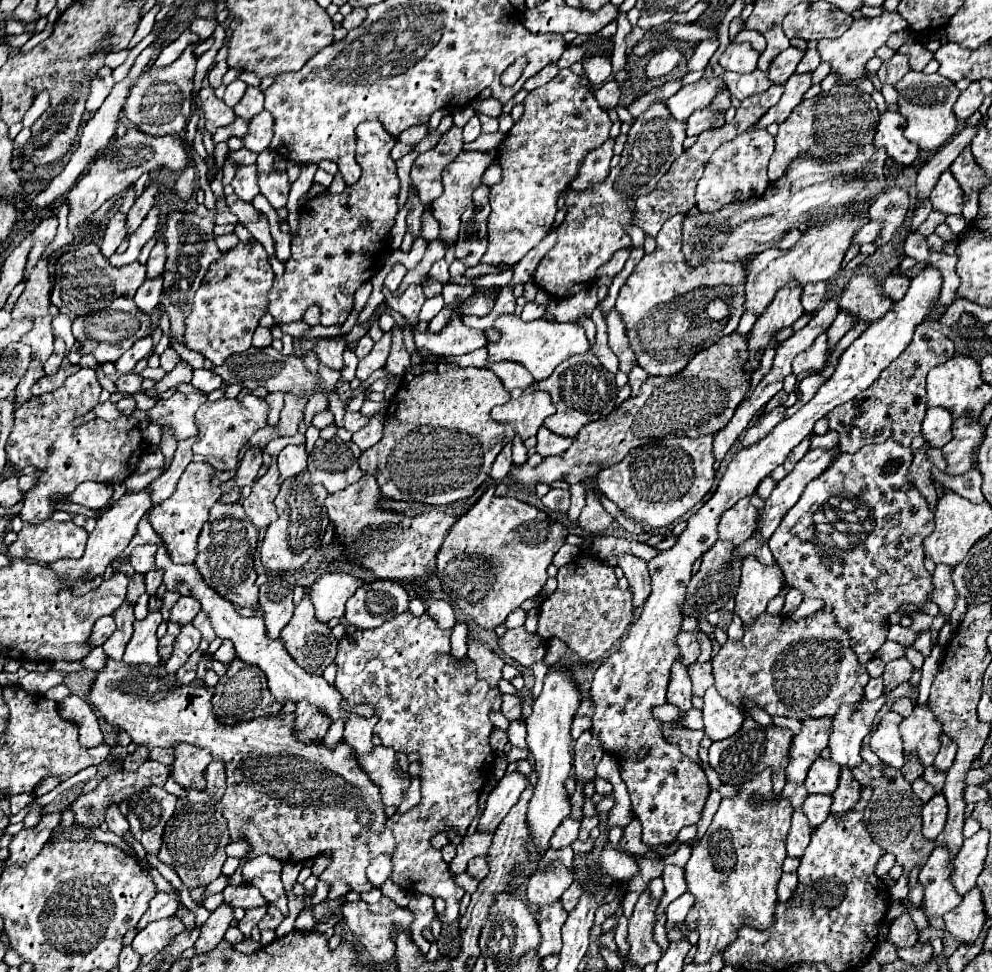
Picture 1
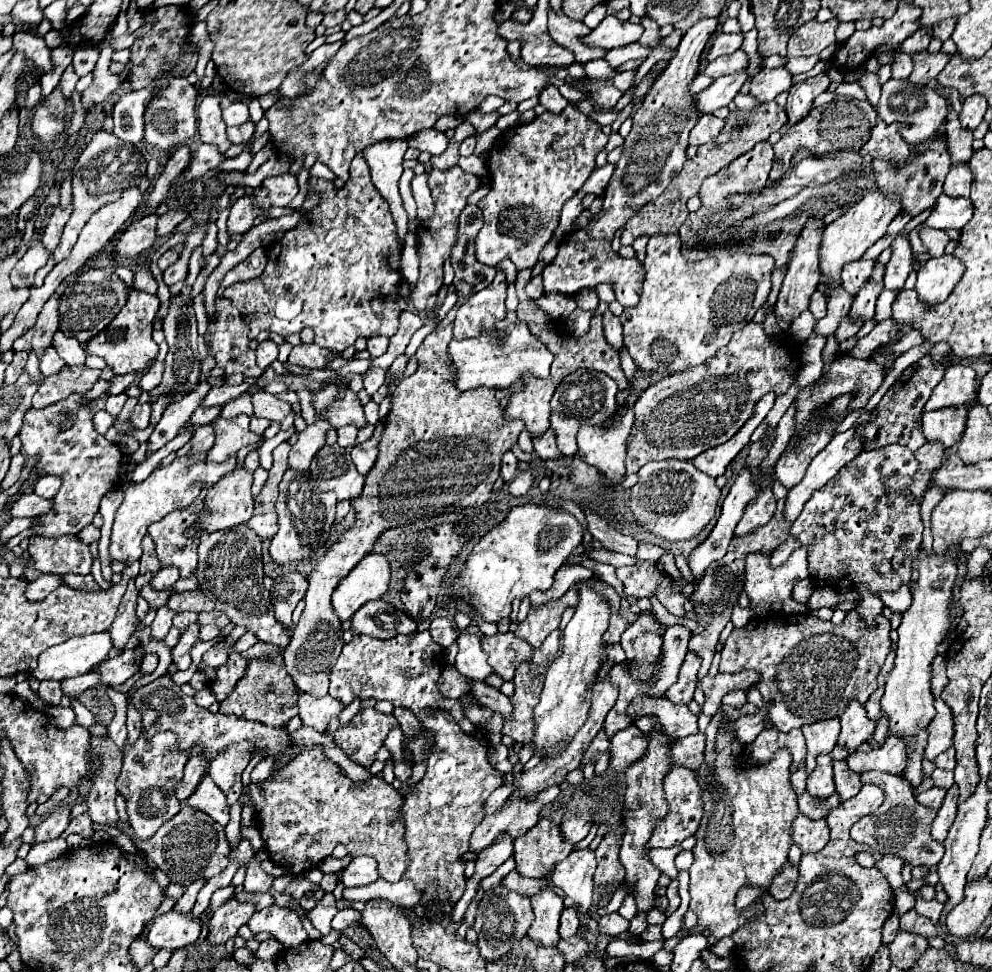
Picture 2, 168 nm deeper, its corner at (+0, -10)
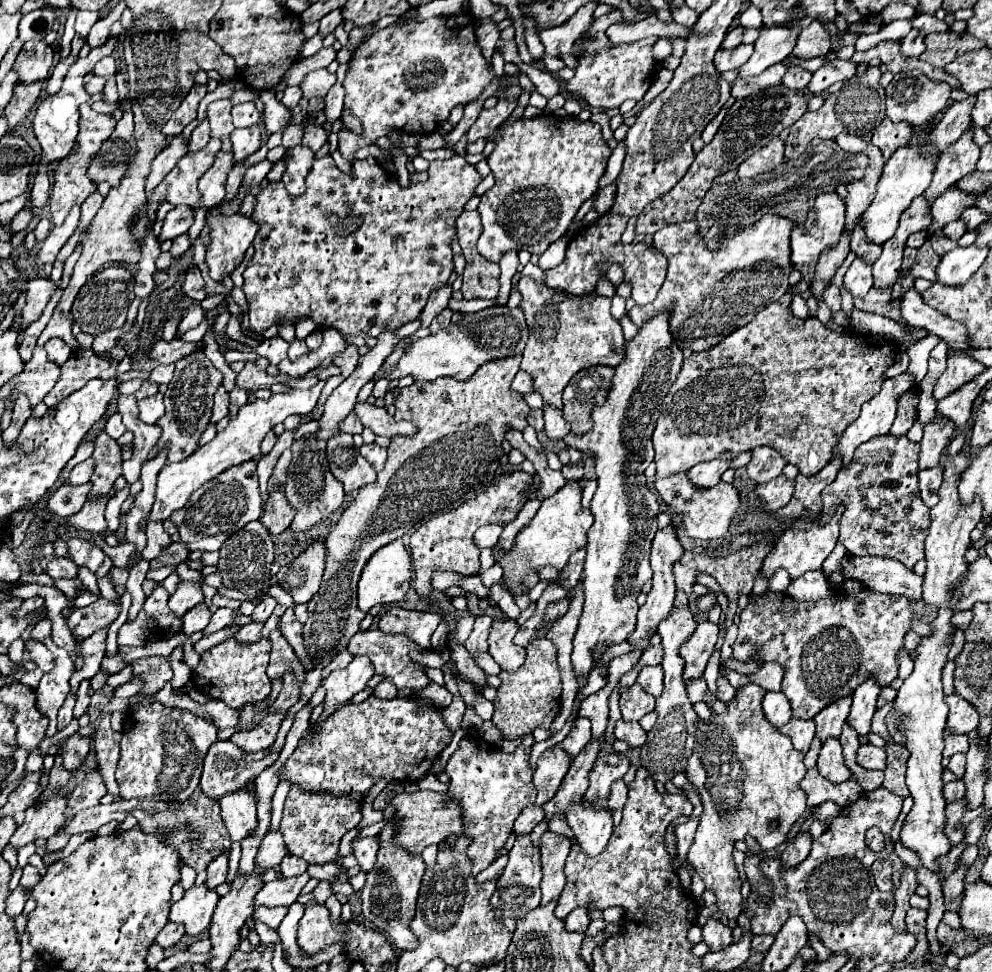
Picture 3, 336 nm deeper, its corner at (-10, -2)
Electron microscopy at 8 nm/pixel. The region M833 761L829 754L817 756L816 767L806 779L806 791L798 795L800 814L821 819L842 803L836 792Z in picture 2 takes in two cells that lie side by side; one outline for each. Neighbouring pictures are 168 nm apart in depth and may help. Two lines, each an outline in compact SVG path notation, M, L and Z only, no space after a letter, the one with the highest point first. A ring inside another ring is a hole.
M820 754L816 758L816 767L806 779L806 791L810 795L825 799L836 793L833 759L829 754Z
M804 791L802 795L798 795L799 812L811 819L821 819L829 814L829 811L839 807L841 799L839 794L833 793L830 797L821 799L810 795L808 791Z

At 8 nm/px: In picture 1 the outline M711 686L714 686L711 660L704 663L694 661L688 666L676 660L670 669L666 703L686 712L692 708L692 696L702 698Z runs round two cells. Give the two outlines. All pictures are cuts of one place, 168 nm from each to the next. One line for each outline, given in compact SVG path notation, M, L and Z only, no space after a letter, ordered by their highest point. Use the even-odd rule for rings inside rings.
M678 660L673 663L670 669L666 703L671 703L684 712L692 708L692 682L689 678L687 666L682 665Z
M694 661L687 666L689 678L692 682L692 696L702 698L707 692L708 687L714 686L712 664L710 661Z

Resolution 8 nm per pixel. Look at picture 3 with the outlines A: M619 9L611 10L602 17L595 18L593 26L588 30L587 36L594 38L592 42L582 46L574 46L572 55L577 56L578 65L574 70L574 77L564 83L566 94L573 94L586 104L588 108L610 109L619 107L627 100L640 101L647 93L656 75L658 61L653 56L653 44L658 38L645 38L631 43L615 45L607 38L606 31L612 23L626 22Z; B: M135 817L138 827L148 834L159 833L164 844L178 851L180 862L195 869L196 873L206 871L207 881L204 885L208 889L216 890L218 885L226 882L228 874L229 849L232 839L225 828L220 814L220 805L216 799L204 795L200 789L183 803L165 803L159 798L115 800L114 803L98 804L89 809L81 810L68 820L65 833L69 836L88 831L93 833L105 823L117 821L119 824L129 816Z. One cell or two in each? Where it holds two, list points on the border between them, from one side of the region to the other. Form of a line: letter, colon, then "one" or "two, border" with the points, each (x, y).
A: one
B: two, border (227, 853), (222, 852), (213, 858), (207, 864), (206, 870)

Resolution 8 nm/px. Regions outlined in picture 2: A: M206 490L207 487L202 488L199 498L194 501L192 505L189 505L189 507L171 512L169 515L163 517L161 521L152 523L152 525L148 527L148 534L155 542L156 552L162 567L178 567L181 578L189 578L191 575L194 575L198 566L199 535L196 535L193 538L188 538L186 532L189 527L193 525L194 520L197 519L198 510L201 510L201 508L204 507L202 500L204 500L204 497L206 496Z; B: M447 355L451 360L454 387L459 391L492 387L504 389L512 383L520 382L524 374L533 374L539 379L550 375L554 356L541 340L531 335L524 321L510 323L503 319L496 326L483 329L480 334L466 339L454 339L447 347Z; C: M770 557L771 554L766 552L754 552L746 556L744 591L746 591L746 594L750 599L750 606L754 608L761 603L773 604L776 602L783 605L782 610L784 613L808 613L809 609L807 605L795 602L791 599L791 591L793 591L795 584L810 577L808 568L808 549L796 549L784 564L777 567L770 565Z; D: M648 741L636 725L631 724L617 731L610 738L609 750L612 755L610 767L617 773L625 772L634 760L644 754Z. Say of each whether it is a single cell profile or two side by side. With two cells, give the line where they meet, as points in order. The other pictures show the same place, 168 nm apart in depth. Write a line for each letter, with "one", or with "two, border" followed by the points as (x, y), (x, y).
A: one
B: one
C: one
D: one

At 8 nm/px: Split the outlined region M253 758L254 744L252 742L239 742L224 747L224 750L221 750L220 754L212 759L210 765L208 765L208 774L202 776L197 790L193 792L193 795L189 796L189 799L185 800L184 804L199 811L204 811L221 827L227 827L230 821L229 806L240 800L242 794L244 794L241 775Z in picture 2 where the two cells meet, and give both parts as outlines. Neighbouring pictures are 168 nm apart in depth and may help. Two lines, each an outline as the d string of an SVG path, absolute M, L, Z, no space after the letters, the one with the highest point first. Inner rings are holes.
M239 742L224 747L208 765L209 777L225 793L229 804L240 800L244 794L241 775L253 758L254 744Z
M208 774L202 776L197 790L189 796L189 799L185 800L184 804L204 811L223 828L227 827L230 821L230 804L227 802L227 797Z

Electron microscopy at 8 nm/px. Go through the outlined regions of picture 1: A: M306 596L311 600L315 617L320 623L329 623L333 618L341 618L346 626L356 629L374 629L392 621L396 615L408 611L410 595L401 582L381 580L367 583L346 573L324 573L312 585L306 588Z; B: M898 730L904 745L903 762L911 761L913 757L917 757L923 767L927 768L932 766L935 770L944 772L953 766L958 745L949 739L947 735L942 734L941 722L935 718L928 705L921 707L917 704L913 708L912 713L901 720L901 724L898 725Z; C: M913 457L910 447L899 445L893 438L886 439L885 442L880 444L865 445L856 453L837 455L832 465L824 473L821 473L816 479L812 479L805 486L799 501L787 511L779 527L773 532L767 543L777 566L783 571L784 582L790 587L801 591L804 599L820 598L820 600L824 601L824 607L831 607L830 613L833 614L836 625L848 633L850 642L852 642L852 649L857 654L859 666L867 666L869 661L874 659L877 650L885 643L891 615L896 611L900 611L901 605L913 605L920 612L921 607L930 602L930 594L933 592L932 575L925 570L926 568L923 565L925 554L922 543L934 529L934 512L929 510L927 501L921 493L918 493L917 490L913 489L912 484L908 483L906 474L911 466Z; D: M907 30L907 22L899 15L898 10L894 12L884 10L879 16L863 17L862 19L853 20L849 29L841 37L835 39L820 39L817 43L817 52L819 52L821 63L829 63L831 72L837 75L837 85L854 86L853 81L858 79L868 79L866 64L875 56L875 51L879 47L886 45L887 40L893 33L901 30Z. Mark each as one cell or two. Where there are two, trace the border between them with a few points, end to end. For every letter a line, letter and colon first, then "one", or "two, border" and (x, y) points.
A: two, border (364, 584), (346, 601), (342, 619)
B: two, border (942, 734), (938, 738), (939, 750), (934, 757), (932, 765)
C: one
D: one

